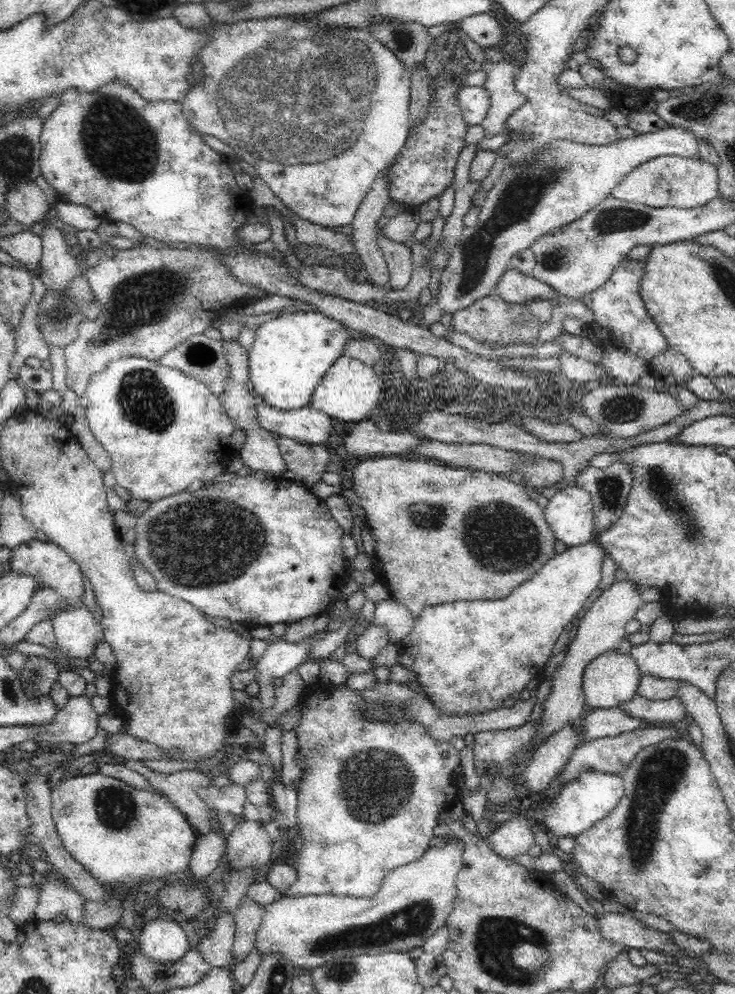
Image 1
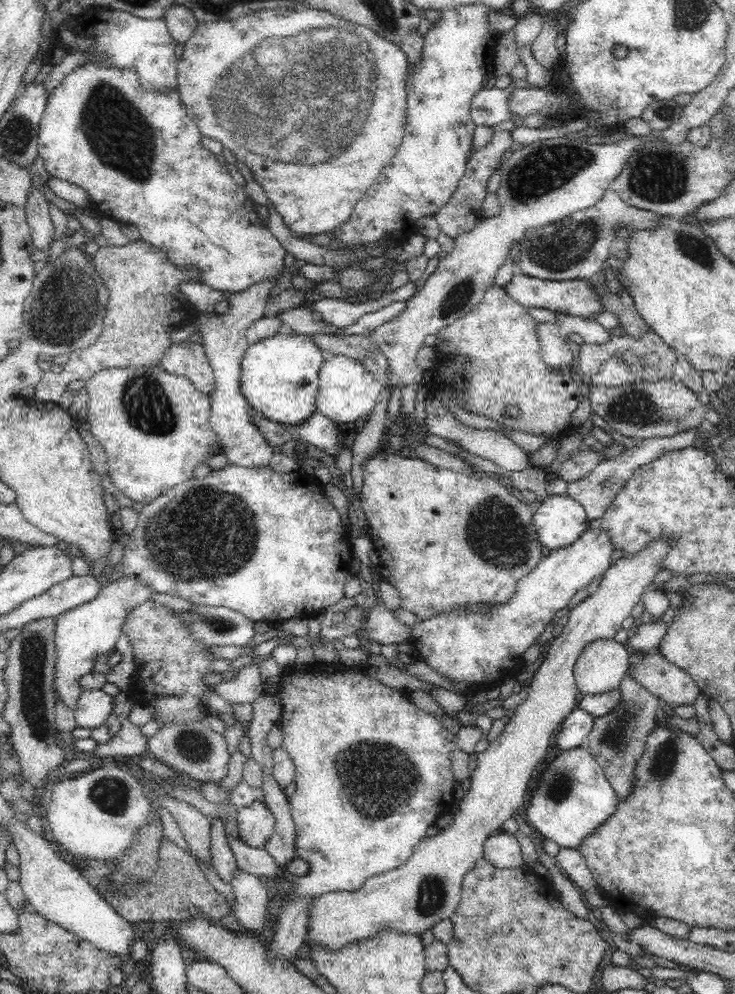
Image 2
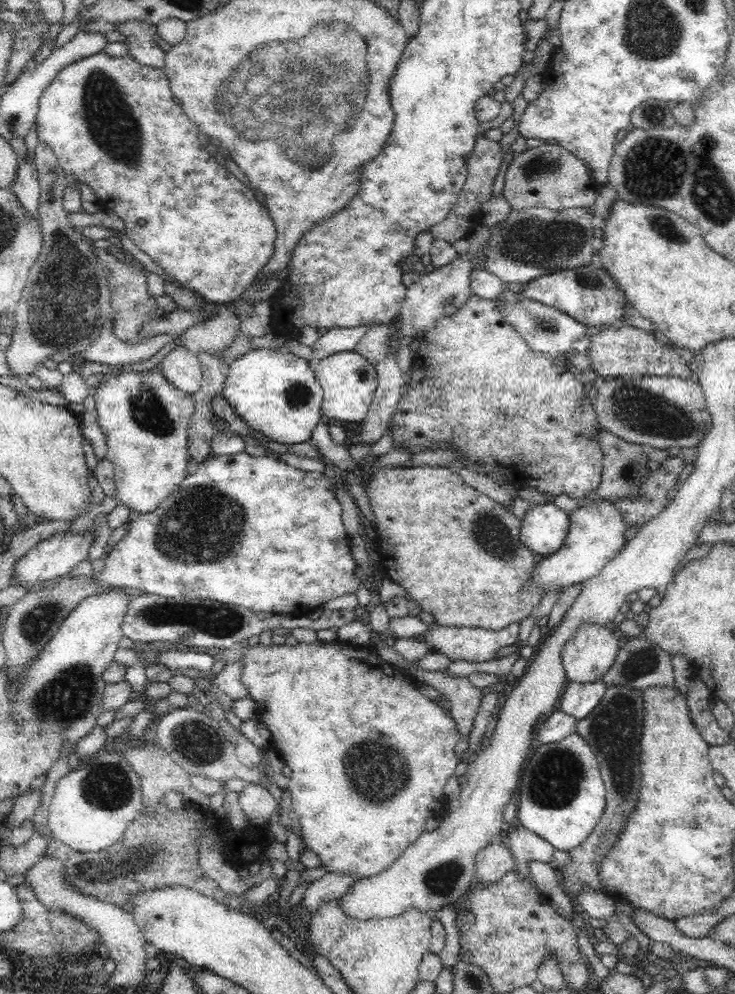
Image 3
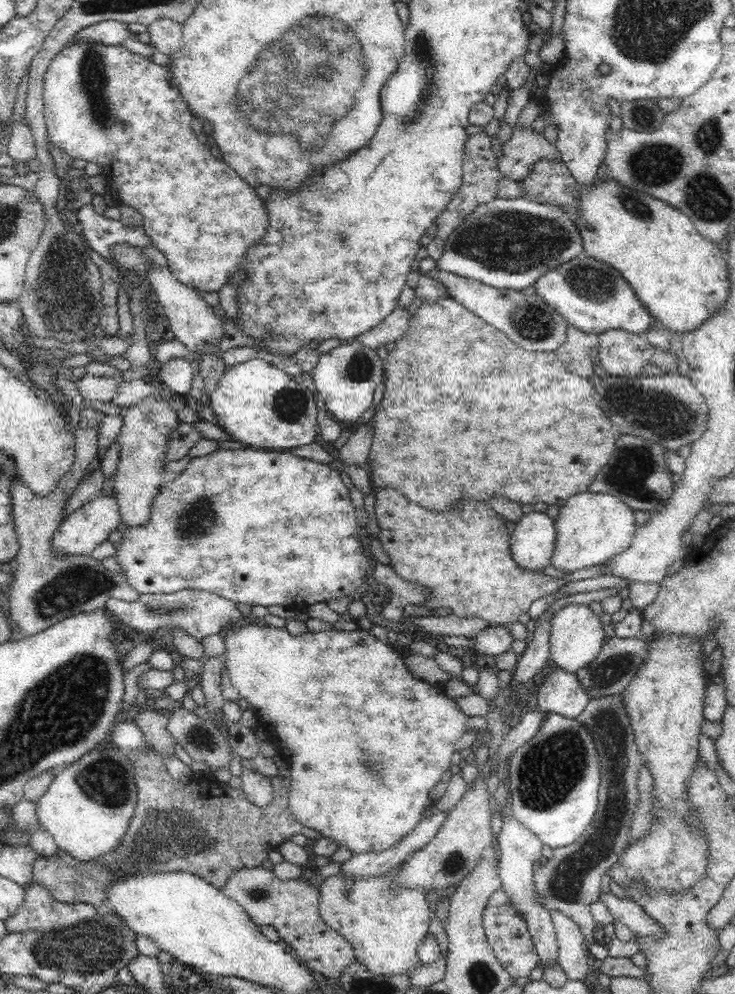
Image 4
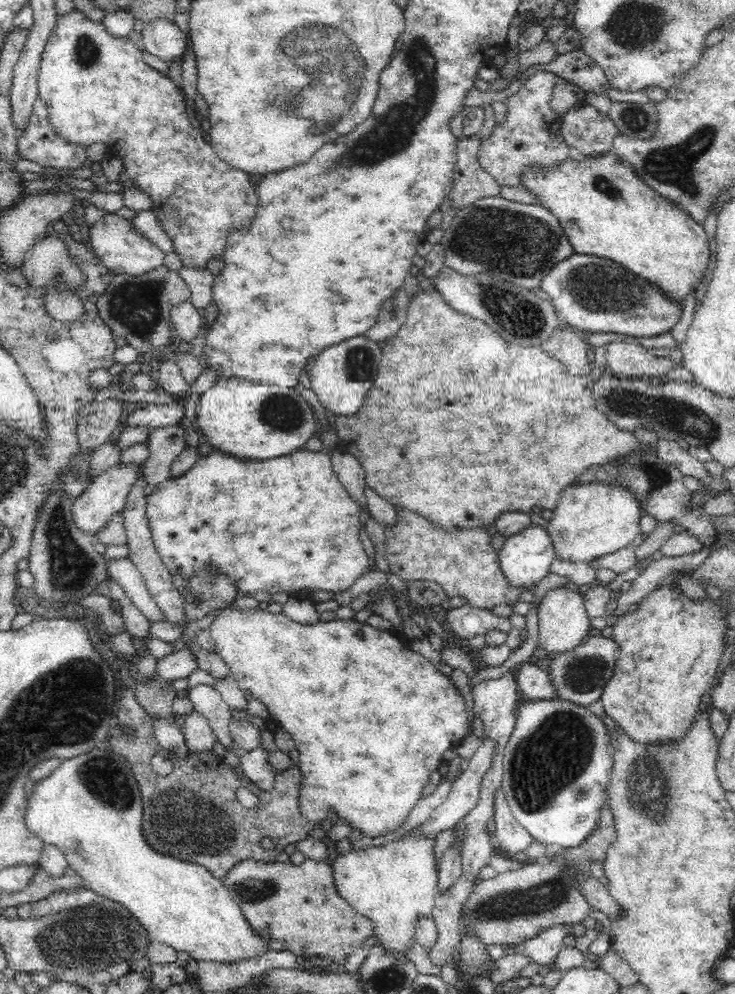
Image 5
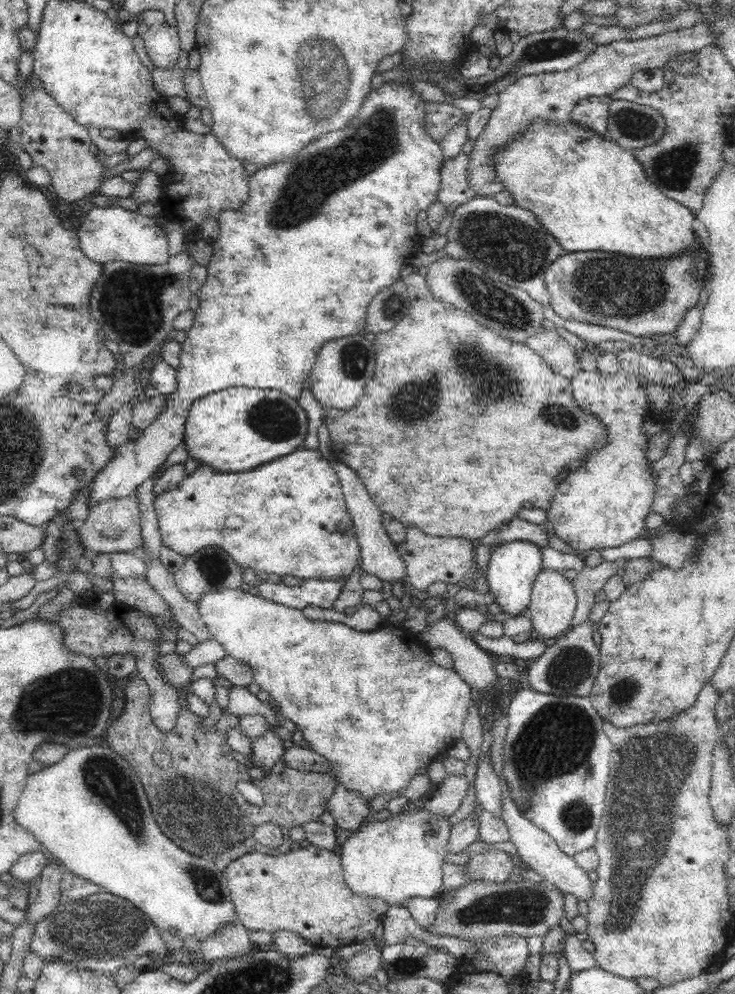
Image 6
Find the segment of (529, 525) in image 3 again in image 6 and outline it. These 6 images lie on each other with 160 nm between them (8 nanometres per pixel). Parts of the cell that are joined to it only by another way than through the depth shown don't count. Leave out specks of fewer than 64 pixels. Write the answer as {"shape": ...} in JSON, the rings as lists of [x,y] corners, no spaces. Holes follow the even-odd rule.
{"shape":[[[522,540],[501,544],[491,552],[487,568],[488,588],[496,596],[496,602],[502,607],[502,612],[514,616],[531,603],[535,579],[542,571],[542,547]]]}

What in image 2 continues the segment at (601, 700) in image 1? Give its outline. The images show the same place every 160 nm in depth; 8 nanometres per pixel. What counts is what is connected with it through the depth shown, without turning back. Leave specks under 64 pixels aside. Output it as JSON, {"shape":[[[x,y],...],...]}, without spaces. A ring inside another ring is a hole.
{"shape":[[[597,639],[579,655],[574,665],[575,681],[580,697],[604,694],[618,689],[622,679],[628,676],[630,650],[623,639]]]}

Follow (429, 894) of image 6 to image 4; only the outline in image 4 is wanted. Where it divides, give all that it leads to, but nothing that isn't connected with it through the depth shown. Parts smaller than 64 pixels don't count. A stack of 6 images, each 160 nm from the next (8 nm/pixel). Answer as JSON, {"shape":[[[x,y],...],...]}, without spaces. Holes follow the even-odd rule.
{"shape":[[[400,866],[386,874],[352,879],[338,874],[319,886],[318,910],[325,924],[337,931],[353,947],[354,964],[362,964],[373,976],[402,976],[419,966],[418,946],[430,935],[431,912],[420,887],[392,890],[392,880]]]}

